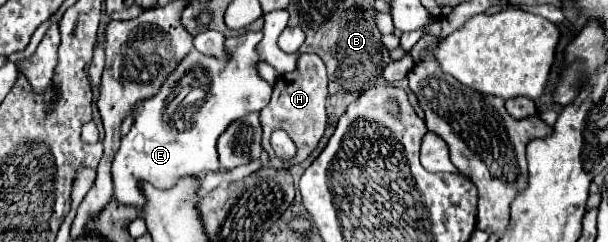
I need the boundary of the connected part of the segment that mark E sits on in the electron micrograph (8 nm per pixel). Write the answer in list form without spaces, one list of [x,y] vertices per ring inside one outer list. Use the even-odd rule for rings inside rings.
[[[247,32],[237,38],[229,38],[225,42],[227,48],[227,58],[217,60],[199,54],[197,50],[191,50],[187,58],[181,60],[181,64],[175,68],[175,72],[165,80],[163,88],[159,90],[157,96],[141,102],[135,108],[135,124],[129,130],[127,136],[121,140],[121,148],[115,154],[113,160],[113,200],[117,204],[125,206],[135,206],[143,208],[147,198],[143,198],[143,182],[151,182],[159,190],[169,190],[175,186],[177,180],[185,176],[195,176],[195,174],[205,174],[205,172],[217,172],[219,170],[219,160],[217,160],[217,148],[215,142],[223,134],[223,130],[239,120],[241,116],[261,110],[267,106],[271,98],[271,84],[265,82],[257,70],[255,64],[261,60],[257,56],[257,44],[263,38],[261,32]],[[193,68],[203,68],[205,74],[209,76],[209,92],[199,106],[199,110],[193,114],[191,126],[185,130],[173,128],[169,122],[165,122],[165,110],[167,110],[167,100],[173,92],[173,88],[179,84],[179,80],[191,72]]]

